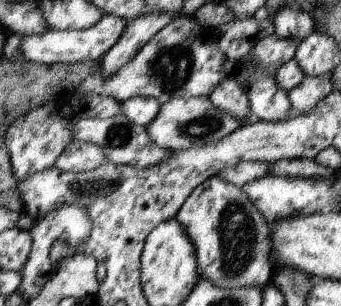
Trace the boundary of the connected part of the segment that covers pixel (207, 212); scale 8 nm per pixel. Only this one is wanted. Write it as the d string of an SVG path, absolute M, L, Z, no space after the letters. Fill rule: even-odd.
M212 176L195 187L178 211L176 220L184 227L195 248L198 273L201 278L208 279L215 287L223 289L263 288L271 283L274 268L274 263L270 259L271 225L243 193L242 187Z

